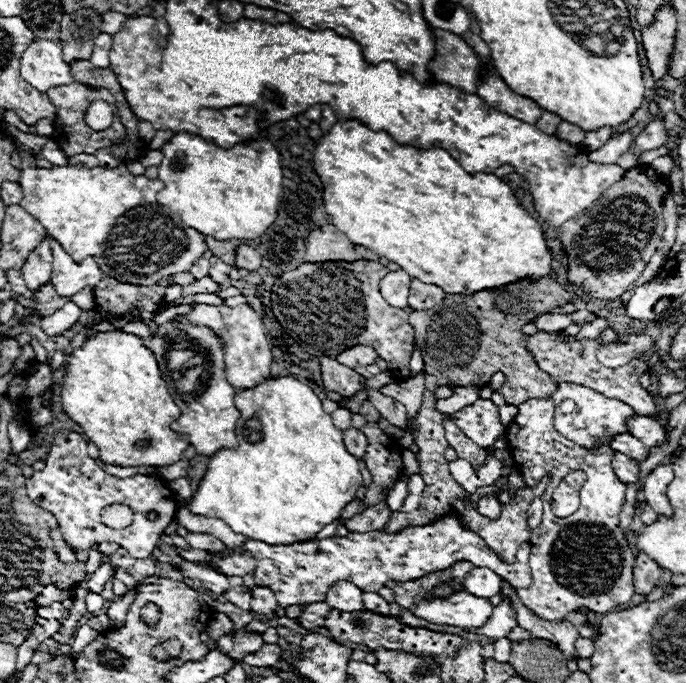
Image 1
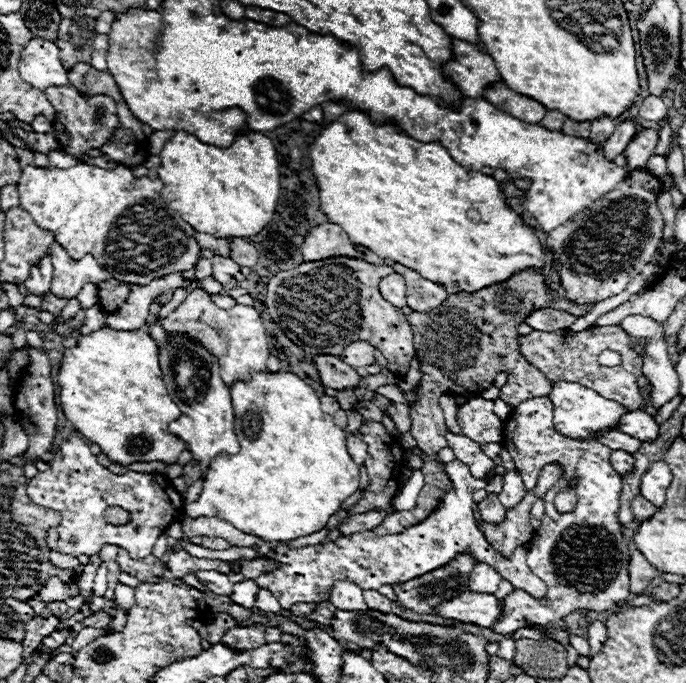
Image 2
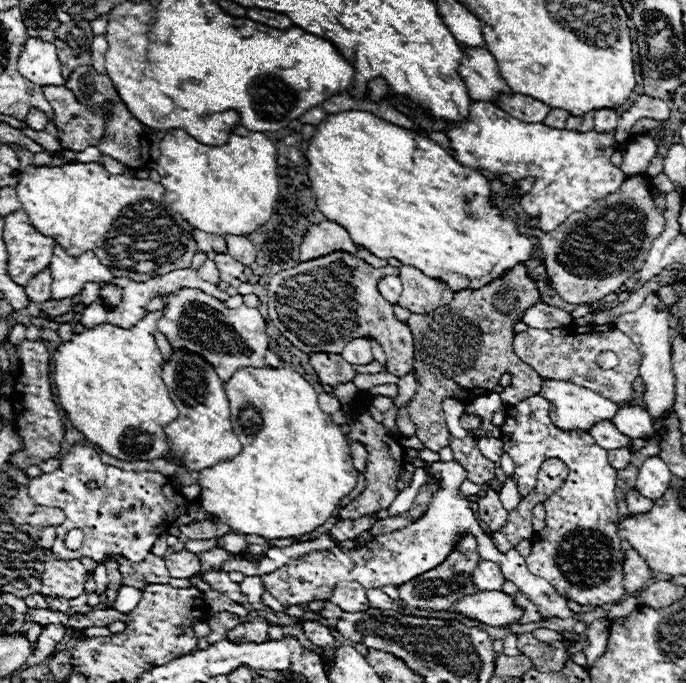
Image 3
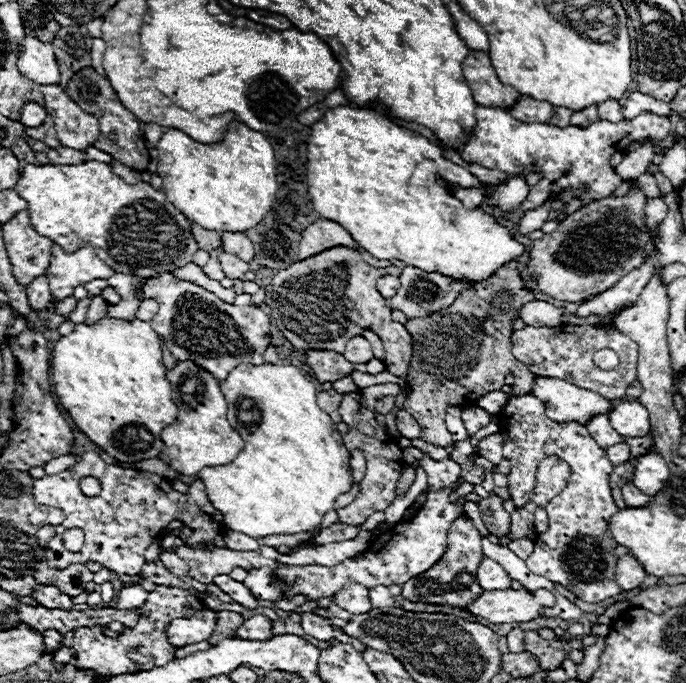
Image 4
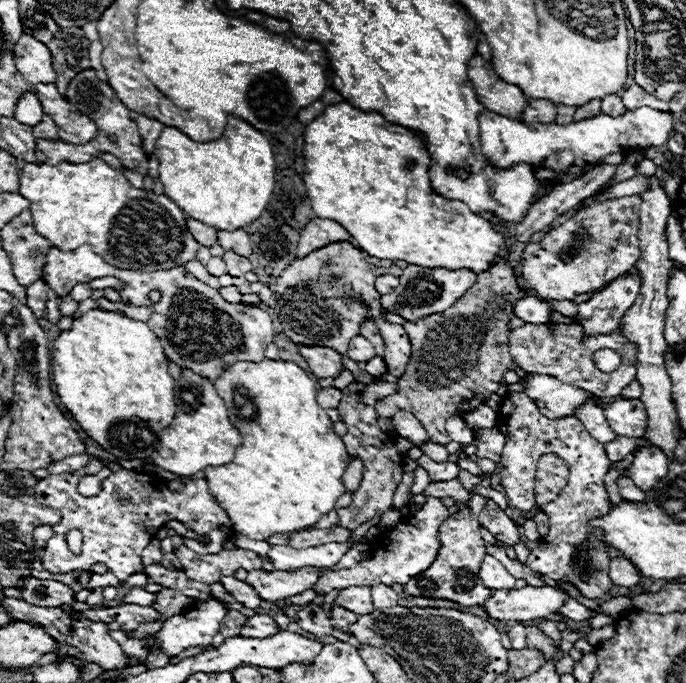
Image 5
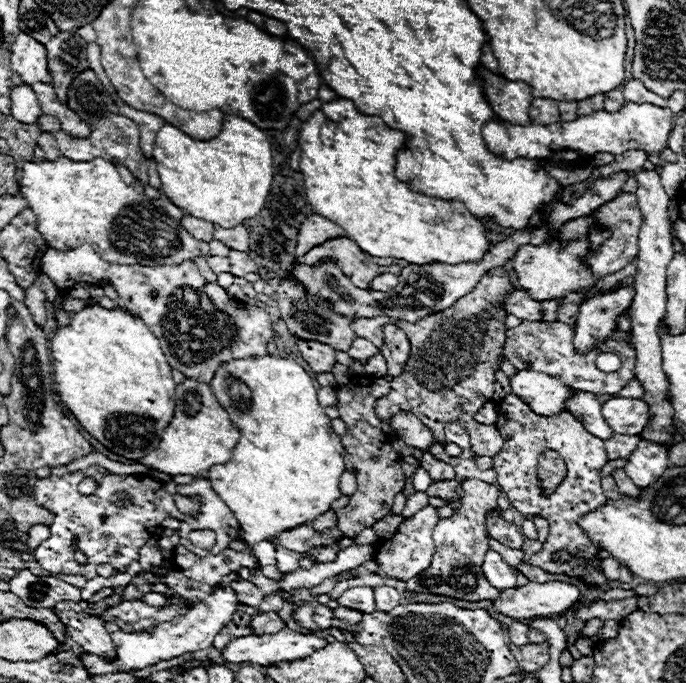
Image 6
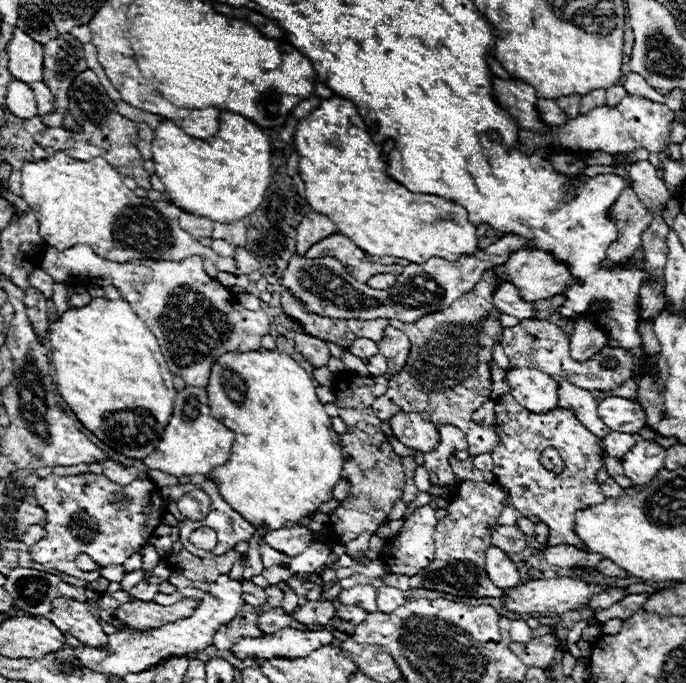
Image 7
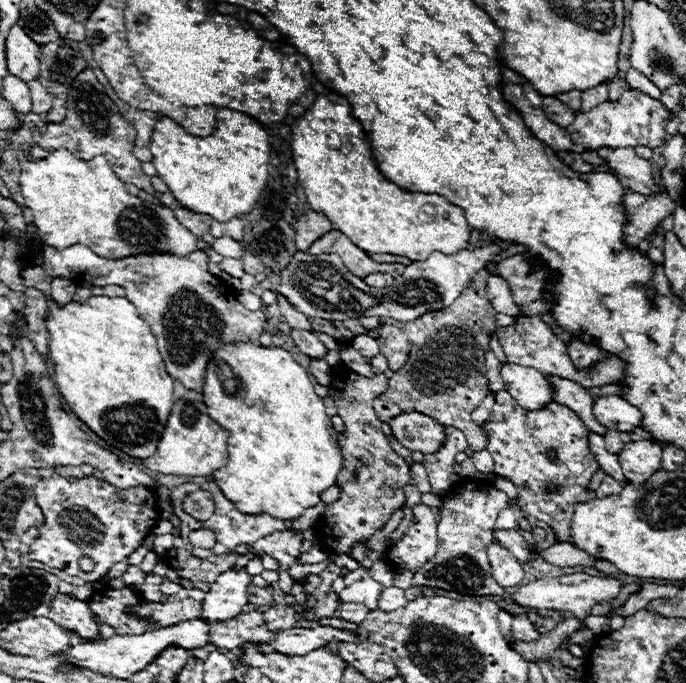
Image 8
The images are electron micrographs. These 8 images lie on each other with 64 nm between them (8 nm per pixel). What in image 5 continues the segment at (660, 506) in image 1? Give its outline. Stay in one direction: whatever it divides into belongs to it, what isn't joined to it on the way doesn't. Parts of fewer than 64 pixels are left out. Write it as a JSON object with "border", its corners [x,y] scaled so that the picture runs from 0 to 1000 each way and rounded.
{"border":[[[939,653],[924,662],[924,673],[915,685],[915,697],[927,712],[950,717],[974,694],[974,671],[959,653]]]}

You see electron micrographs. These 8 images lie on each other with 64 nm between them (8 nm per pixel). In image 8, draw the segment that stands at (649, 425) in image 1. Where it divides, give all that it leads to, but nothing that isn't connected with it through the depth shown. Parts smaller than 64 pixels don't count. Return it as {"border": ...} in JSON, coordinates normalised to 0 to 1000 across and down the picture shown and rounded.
{"border":[[[904,580],[869,583],[863,603],[878,624],[883,624],[889,630],[907,630],[907,633],[918,633],[921,627],[933,624],[933,615],[936,615],[933,600],[921,592],[915,592]]]}

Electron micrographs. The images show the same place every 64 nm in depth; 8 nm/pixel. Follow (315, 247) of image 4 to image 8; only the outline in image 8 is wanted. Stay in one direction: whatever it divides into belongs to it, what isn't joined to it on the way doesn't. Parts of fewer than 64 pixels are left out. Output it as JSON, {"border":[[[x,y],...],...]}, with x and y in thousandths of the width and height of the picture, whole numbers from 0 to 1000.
{"border":[[[449,307],[434,319],[429,337],[431,337],[431,363],[446,369],[455,360],[455,354],[461,354],[466,346],[484,337],[484,328],[478,319],[472,319],[472,313],[461,313]]]}

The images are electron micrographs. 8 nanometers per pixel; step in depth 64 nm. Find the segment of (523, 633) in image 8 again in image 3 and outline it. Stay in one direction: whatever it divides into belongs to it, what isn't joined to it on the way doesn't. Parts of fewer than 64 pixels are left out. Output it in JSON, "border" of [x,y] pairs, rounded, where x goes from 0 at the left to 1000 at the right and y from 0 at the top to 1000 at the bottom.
{"border":[[[741,928],[735,934],[735,958],[738,960],[755,960],[758,952],[755,952],[755,928]]]}

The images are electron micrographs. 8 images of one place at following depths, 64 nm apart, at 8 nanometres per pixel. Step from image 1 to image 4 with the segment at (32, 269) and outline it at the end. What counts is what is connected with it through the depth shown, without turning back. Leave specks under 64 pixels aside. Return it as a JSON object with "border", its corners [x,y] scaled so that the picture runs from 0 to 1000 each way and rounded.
{"border":[[[58,404],[58,407],[47,410],[47,413],[38,419],[38,428],[41,428],[44,451],[47,451],[50,457],[61,457],[61,454],[67,454],[70,442],[76,439],[76,430],[73,430],[67,404]]]}

